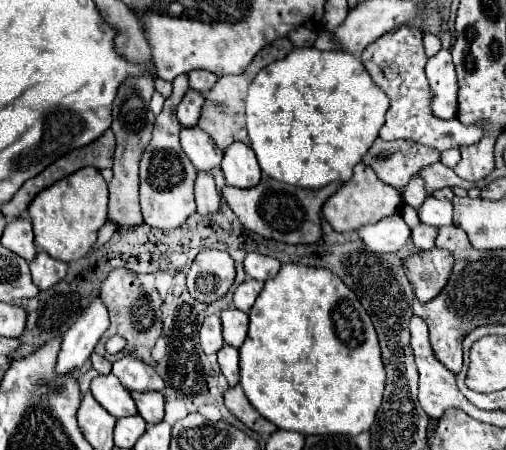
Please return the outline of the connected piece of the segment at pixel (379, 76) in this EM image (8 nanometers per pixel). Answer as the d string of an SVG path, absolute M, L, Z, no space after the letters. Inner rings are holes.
M401 26L389 34L383 34L379 40L369 44L361 62L371 74L373 82L389 96L391 108L387 112L387 120L379 132L383 140L413 140L433 150L449 150L461 144L475 144L483 136L481 126L463 126L457 118L453 120L437 120L431 114L431 92L429 82L425 78L427 56L423 52L423 32L415 26Z

